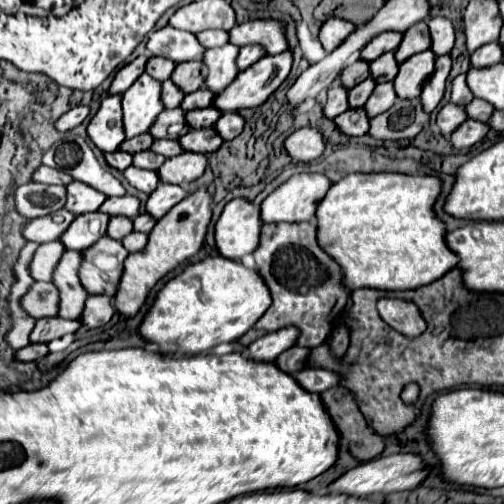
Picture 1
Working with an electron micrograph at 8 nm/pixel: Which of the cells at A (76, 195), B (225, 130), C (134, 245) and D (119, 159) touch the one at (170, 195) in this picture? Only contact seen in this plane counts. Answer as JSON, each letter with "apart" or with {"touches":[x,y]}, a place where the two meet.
{"A":"apart","B":"apart","C":"apart","D":"apart"}

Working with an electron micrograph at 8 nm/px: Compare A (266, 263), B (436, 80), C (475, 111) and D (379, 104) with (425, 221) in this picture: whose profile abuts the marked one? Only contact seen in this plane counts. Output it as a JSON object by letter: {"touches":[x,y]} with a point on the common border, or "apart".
{"A":{"touches":[332,257]},"B":"apart","C":"apart","D":"apart"}

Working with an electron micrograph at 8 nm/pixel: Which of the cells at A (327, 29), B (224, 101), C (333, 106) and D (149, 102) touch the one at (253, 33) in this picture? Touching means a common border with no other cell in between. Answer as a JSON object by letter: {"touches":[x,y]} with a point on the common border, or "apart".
{"A":"apart","B":{"touches":[278,53]},"C":"apart","D":"apart"}

